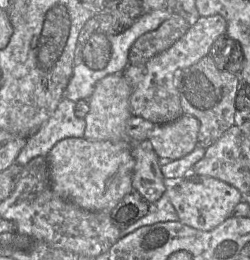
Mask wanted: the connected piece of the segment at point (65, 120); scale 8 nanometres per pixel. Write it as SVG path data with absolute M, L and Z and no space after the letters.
M62 98L53 115L39 128L39 130L27 138L27 142L18 153L16 163L21 166L26 165L31 159L37 156L46 157L52 147L65 138L82 138L85 131L84 118L78 118L74 113L75 102L67 98Z

